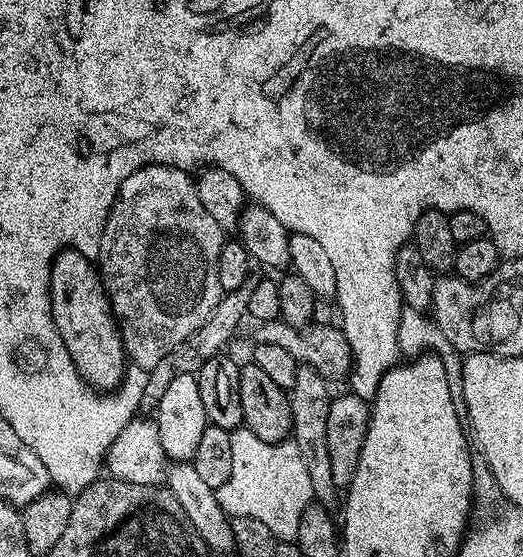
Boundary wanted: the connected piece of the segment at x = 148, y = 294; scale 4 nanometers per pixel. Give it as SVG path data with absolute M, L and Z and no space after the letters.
M147 164L133 174L129 174L129 178L125 178L125 182L121 182L119 193L115 195L115 201L109 210L105 226L99 233L99 251L97 253L99 277L103 279L103 288L107 291L107 297L111 303L111 312L115 316L115 321L119 323L119 333L123 339L123 349L127 351L127 359L134 367L136 364L137 367L143 368L142 370L155 368L157 362L161 362L161 358L165 358L165 354L177 350L177 346L181 346L181 342L185 342L185 338L189 338L189 334L196 332L207 321L209 314L213 314L213 306L217 306L217 302L224 294L221 278L217 274L217 262L221 258L225 230L205 211L205 206L201 206L201 198L197 198L195 180L187 176L190 175L184 169L164 164Z

